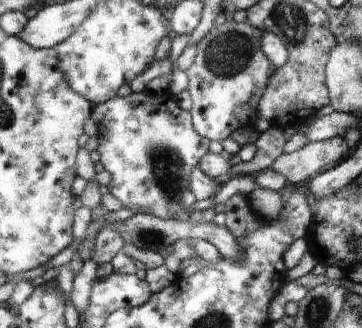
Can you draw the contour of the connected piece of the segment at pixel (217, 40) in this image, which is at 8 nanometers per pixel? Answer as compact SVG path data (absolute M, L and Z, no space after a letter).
M231 20L209 29L203 35L203 39L197 43L195 59L187 69L186 75L188 78L187 92L193 103L189 113L193 128L200 137L221 143L229 138L233 131L251 126L259 117L257 107L272 75L271 63L261 49L261 37L263 37L263 31L257 27L253 27L248 22L238 23Z

